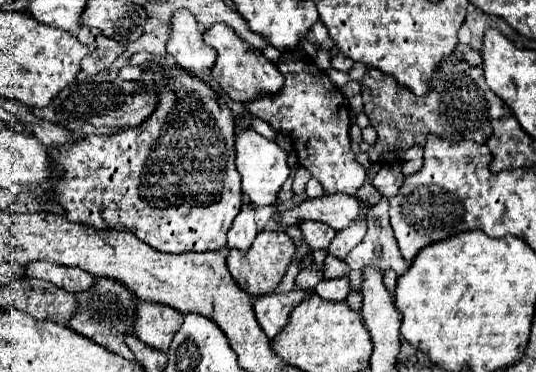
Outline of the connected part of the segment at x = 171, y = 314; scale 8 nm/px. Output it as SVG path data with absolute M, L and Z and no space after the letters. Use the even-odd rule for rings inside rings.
M139 301L137 311L139 319L135 325L135 335L145 345L167 353L177 329L181 327L183 313L169 305L159 305L153 301Z

